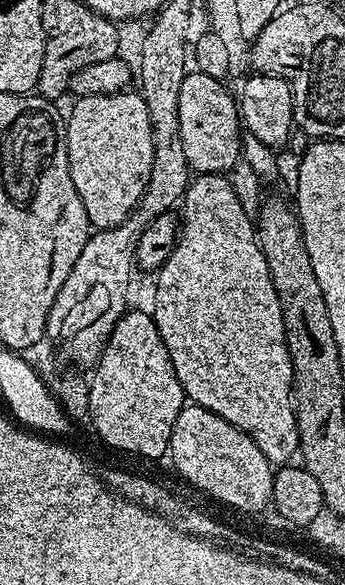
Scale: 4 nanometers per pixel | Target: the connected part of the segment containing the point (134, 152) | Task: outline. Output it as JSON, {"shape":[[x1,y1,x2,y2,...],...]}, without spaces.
{"shape":[[135,90,114,92,108,96,81,96,74,103,71,113,68,111,65,116,69,174,73,178,73,186,77,186,81,202,85,202,85,214,92,229,116,228,141,202,149,184,155,152,149,109,142,95]]}

